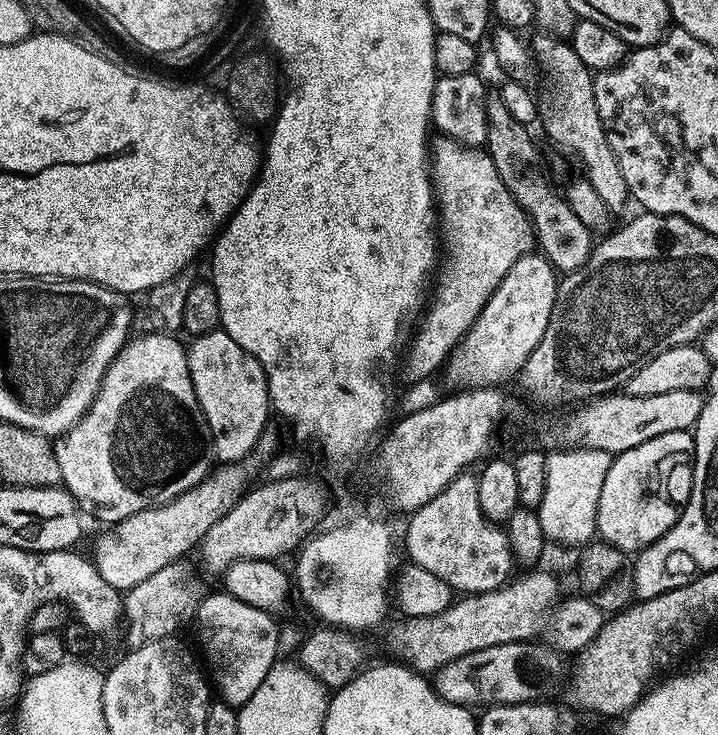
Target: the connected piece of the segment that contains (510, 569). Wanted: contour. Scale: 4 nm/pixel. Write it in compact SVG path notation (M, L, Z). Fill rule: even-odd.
M461 474L455 476L447 486L430 502L411 513L408 524L408 556L411 563L418 568L430 570L442 582L452 587L456 594L475 594L477 592L493 592L509 583L514 572L514 562L502 562L502 548L486 548L486 526L488 517L478 502L478 480L475 475Z

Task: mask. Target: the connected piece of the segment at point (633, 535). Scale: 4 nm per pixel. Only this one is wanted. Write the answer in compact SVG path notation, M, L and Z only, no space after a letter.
M691 431L662 434L619 453L606 474L606 482L602 482L602 494L598 498L599 539L623 554L636 554L662 538L674 526L680 509L690 498L695 454L696 442Z

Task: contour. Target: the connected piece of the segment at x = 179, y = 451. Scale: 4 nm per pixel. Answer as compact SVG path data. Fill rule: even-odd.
M156 335L160 336L140 336L137 340L132 338L125 343L120 353L108 365L108 371L104 373L100 390L97 392L96 397L92 399L91 404L88 405L87 412L67 432L63 433L62 439L59 441L61 444L57 443L55 445L63 487L68 489L68 493L75 498L76 503L80 505L87 515L89 512L90 515L97 516L100 520L105 520L105 525L108 526L114 525L120 520L130 518L147 508L156 508L160 504L169 504L171 500L186 494L191 488L197 488L214 468L212 442L208 434L208 426L204 423L204 415L200 409L200 403L194 394L185 345L183 343L180 345L176 341L177 337L175 335Z

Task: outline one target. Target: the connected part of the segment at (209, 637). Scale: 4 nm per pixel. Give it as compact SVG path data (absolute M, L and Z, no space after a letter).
M223 598L224 600L203 600L201 599L196 605L194 621L200 627L200 648L204 651L203 659L206 661L207 671L210 673L211 683L218 691L219 699L225 704L239 706L244 704L258 690L262 678L266 678L268 669L277 663L276 647L281 643L282 636L274 636L274 629L268 628L268 624L260 624L258 616L254 616L254 606L250 606L241 600Z

